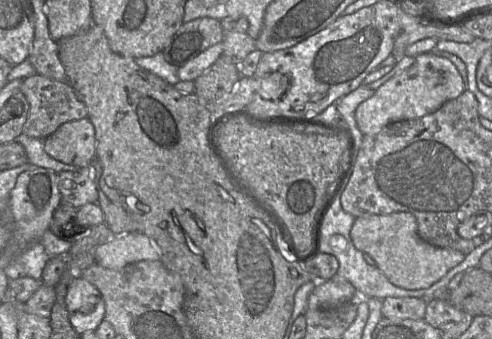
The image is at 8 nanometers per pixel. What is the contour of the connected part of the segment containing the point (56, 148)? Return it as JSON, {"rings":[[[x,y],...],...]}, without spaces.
{"rings":[[[88,118],[66,122],[44,140],[44,150],[53,159],[77,168],[96,160],[96,138]]]}

